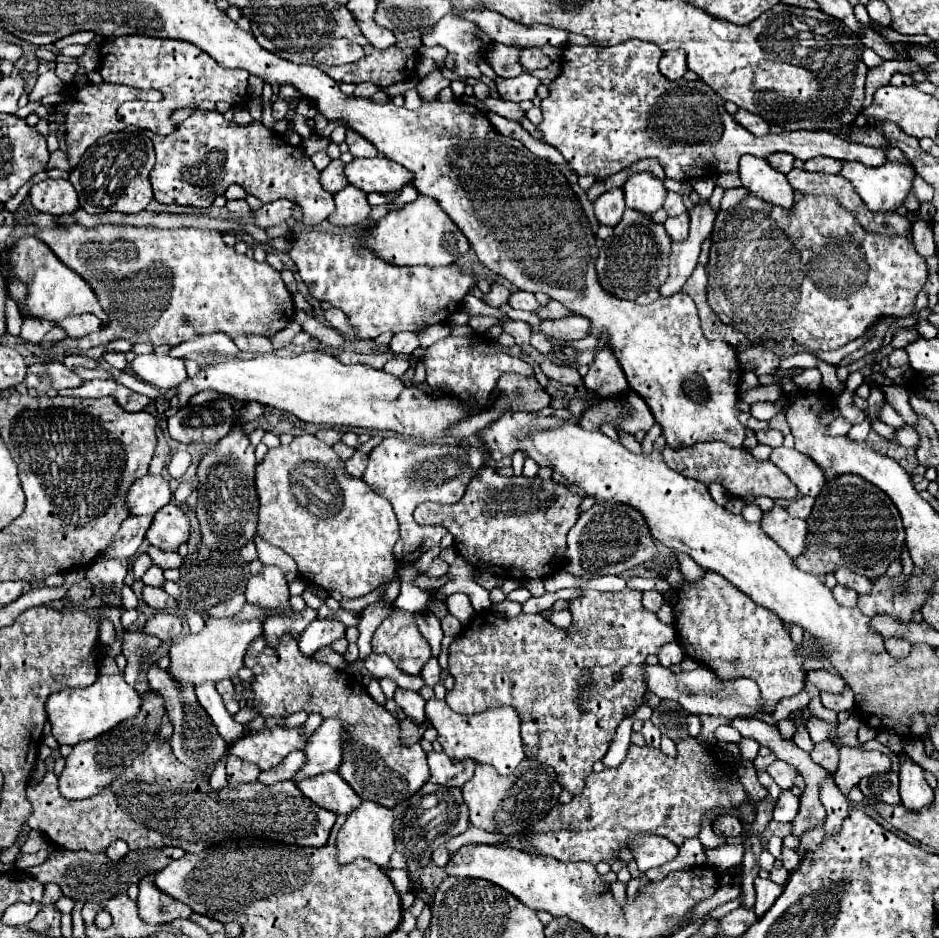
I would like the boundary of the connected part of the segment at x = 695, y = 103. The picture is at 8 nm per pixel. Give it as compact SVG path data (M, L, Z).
M636 39L600 49L594 45L566 45L562 51L562 73L548 85L550 93L540 105L544 113L544 119L538 125L542 141L556 147L576 175L594 175L596 179L606 179L644 157L656 157L664 167L666 177L676 181L690 181L696 177L704 179L708 175L738 171L742 155L766 157L776 151L790 153L802 161L824 155L842 161L860 161L870 167L886 163L886 149L844 141L828 131L782 131L780 135L768 133L756 137L732 119L732 115L724 109L722 97L718 97L718 93L714 93L706 83L686 79L668 81L658 71L660 57L662 53L658 45Z

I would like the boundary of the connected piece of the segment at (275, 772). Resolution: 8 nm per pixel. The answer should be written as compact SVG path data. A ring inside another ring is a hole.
M294 751L290 753L282 763L278 763L274 769L270 771L262 771L258 781L264 783L264 785L274 785L274 783L280 783L280 781L286 781L286 779L292 779L294 773L304 765L306 757L302 751Z

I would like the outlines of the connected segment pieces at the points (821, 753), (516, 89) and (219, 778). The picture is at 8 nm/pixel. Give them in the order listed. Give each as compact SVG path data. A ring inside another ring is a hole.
M830 739L822 741L812 751L812 759L814 759L814 763L818 763L824 769L828 769L830 773L834 773L838 767L838 747Z
M522 73L522 75L512 77L512 79L500 79L496 83L496 91L498 91L500 99L520 103L524 99L532 101L536 97L536 87L538 85L540 85L538 77L534 77L530 73Z
M224 759L218 763L218 767L214 769L212 777L210 777L210 787L212 789L224 789L228 785L228 779L226 779L226 773L224 773Z

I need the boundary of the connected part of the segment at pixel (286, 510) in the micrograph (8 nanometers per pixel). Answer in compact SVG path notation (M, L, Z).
M300 435L300 437L294 437L294 441L290 445L280 445L276 449L268 449L264 459L256 465L256 489L258 489L258 501L260 501L260 519L258 519L258 533L256 535L260 539L284 549L296 561L302 581L306 581L314 587L322 587L322 589L336 589L342 593L344 599L358 599L358 597L364 597L366 593L374 591L380 583L388 581L396 573L398 563L394 561L392 547L398 541L398 521L396 521L396 515L392 511L390 501L386 501L378 493L374 493L362 479L348 477L346 469L344 469L344 461L332 451L332 447L328 447L326 443L316 439L314 435Z

